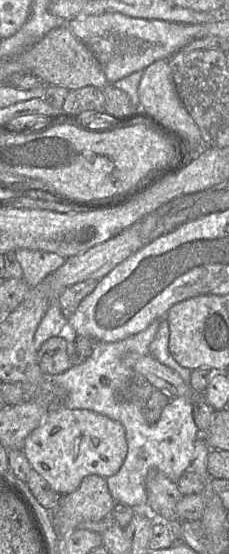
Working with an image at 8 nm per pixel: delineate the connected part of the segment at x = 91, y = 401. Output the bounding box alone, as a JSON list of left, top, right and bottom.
[48,319,201,509]

